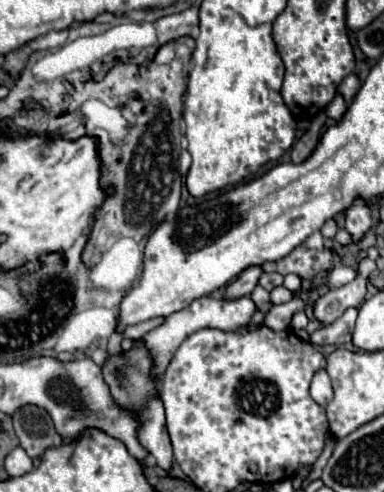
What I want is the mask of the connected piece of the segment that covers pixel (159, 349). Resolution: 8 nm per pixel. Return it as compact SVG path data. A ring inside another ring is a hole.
M201 297L201 299L195 299L191 305L187 305L185 309L169 315L161 327L149 331L143 337L143 341L149 341L149 347L153 349L153 357L157 357L157 373L165 371L175 349L185 341L185 337L189 333L193 333L197 329L205 329L205 327L217 327L223 331L233 331L241 325L247 325L255 311L257 311L257 305L251 301L251 297L241 297L235 301L219 301L213 297Z

